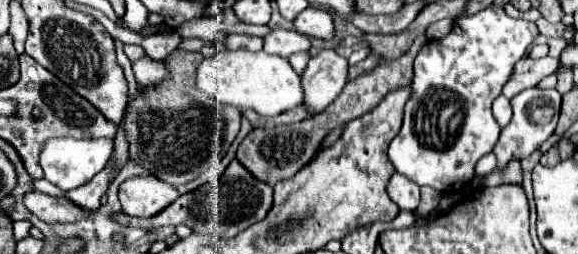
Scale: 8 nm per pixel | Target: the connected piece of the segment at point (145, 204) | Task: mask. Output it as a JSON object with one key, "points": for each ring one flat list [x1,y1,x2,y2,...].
{"points":[[153,175,127,179,119,187,119,201,123,211,131,217,149,219,169,207,177,197,179,191,173,185,159,181]]}

